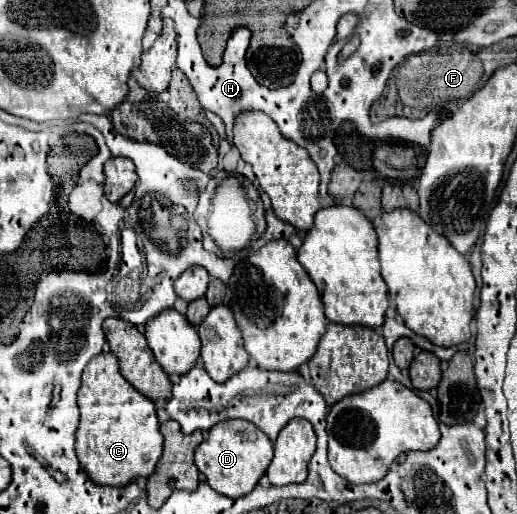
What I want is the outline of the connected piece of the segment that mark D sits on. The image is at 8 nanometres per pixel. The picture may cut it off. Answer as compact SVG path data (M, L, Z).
M219 422L213 430L207 432L205 442L195 450L195 464L199 472L207 478L207 484L229 498L241 498L249 494L259 478L265 474L269 462L273 460L273 444L271 440L251 422Z

